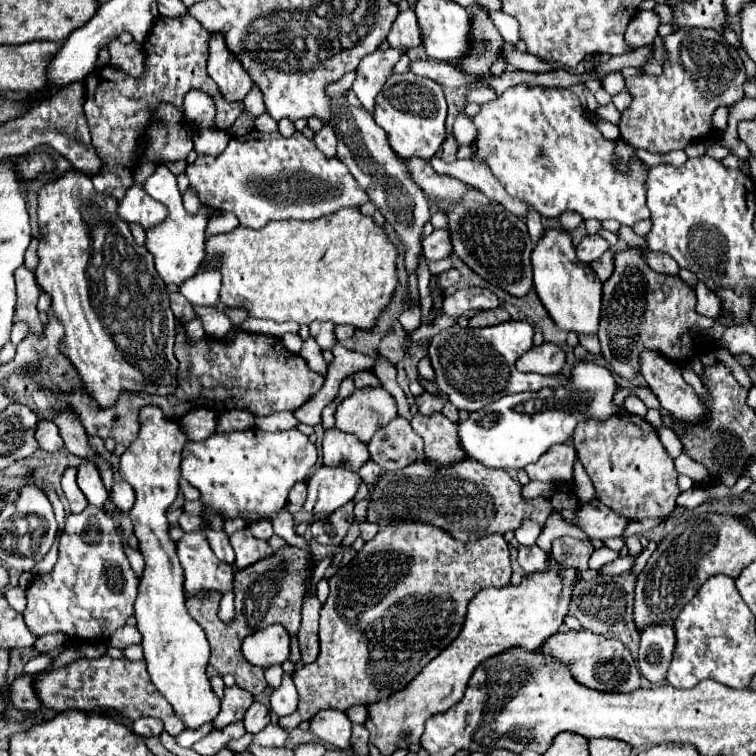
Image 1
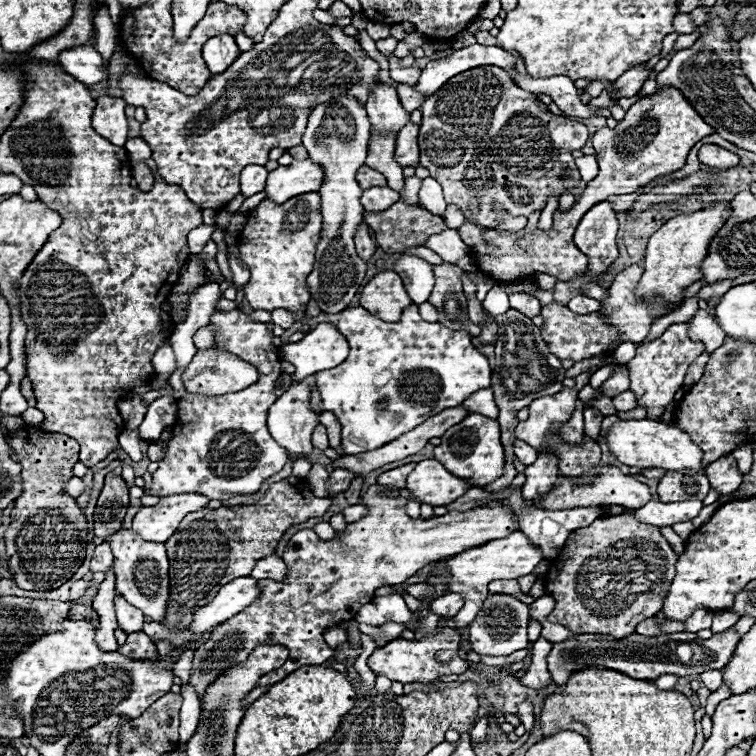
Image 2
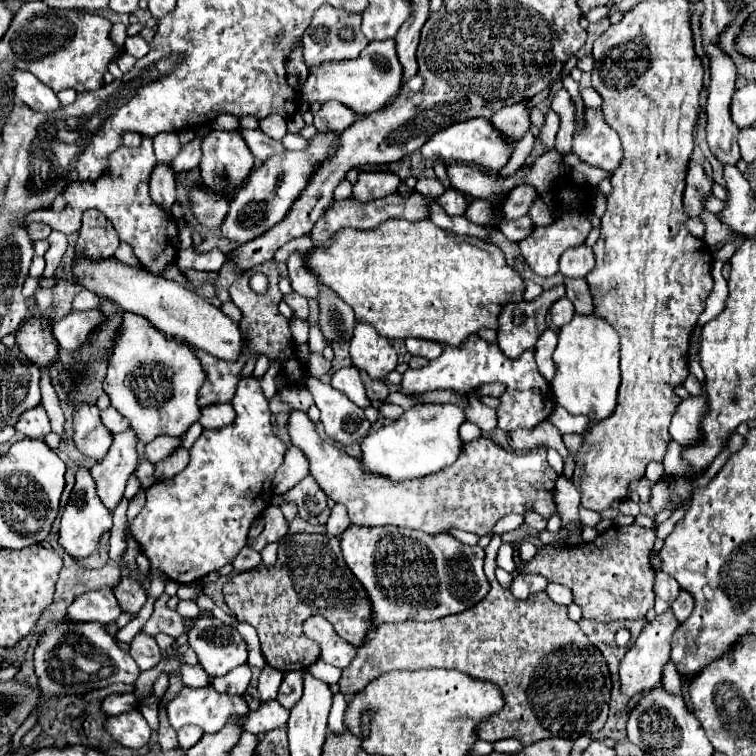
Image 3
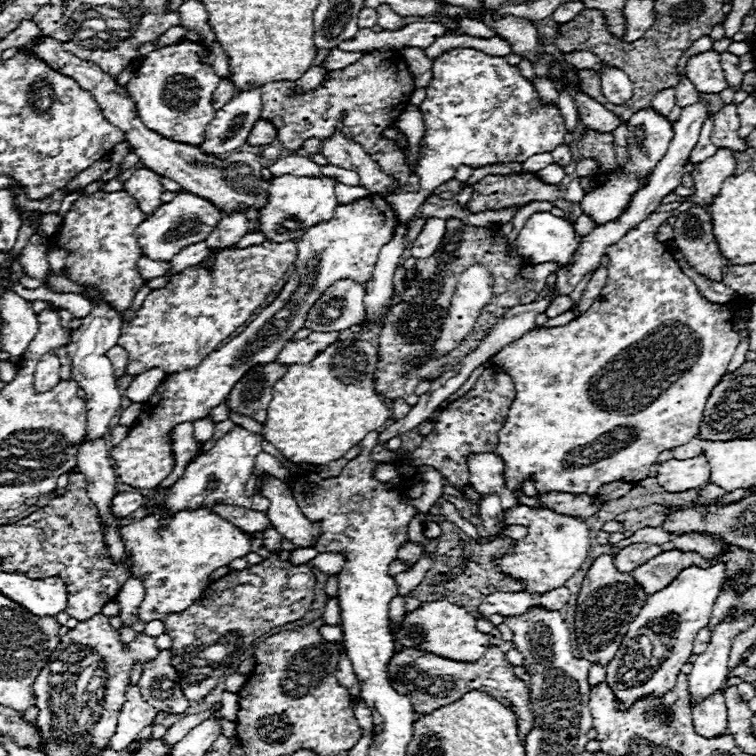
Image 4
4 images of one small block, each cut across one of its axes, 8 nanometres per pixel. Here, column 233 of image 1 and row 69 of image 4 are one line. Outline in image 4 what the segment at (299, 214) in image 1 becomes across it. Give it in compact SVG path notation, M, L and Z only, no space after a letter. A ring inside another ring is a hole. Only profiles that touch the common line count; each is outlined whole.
M184 40L180 44L156 48L154 52L150 52L142 66L136 68L126 88L136 104L138 116L150 130L170 140L198 146L202 144L206 128L216 114L216 110L212 108L212 92L218 82L220 76L216 76L212 66L208 64L206 48L198 42Z

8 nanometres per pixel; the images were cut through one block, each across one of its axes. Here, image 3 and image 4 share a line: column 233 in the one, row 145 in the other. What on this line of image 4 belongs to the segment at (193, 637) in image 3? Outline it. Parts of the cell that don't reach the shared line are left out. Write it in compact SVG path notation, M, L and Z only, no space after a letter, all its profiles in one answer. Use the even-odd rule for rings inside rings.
M652 108L632 114L632 118L628 120L628 146L626 146L628 164L618 166L618 172L610 174L598 188L594 188L584 196L582 200L584 214L588 214L596 224L606 224L618 218L628 208L632 196L648 184L648 176L652 174L658 160L662 160L662 156L666 154L670 140L672 140L672 124L660 114L656 114Z

